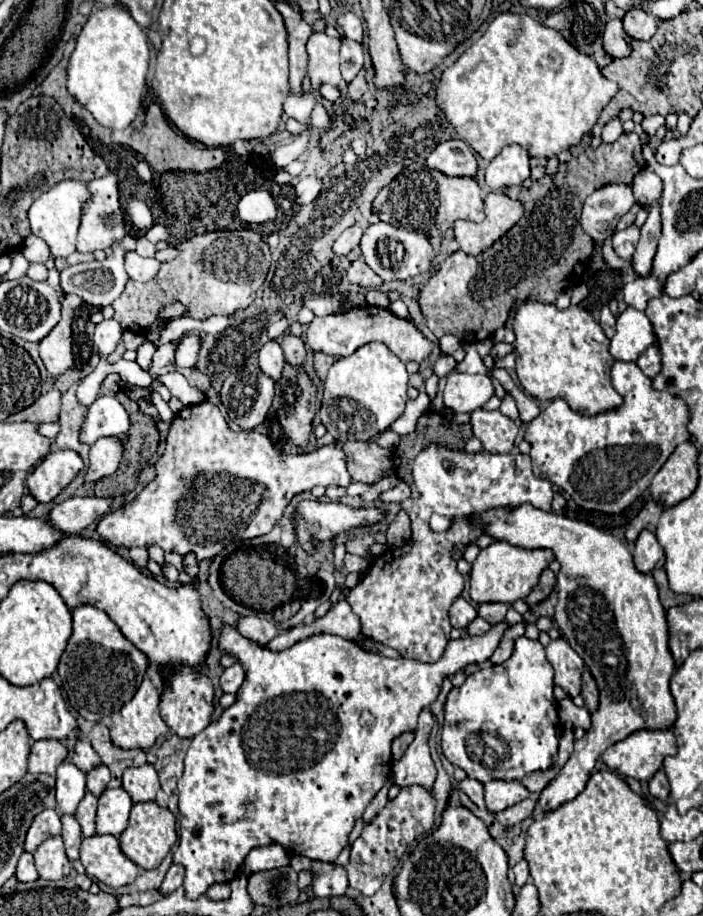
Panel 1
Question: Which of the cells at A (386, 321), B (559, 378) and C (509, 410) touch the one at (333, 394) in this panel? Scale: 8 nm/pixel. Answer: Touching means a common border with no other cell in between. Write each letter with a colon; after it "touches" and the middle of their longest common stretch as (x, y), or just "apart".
A: touches (378, 341)
B: apart
C: apart

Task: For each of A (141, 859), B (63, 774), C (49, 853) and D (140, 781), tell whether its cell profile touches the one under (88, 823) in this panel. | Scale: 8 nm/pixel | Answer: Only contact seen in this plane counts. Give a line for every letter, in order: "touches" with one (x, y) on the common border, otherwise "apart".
A: apart
B: touches (80, 802)
C: apart
D: apart

